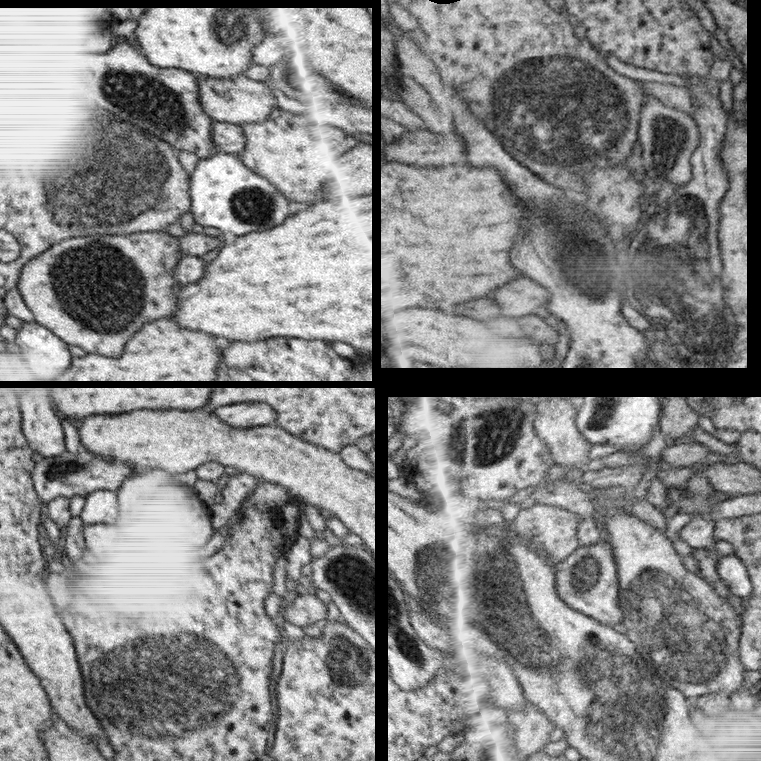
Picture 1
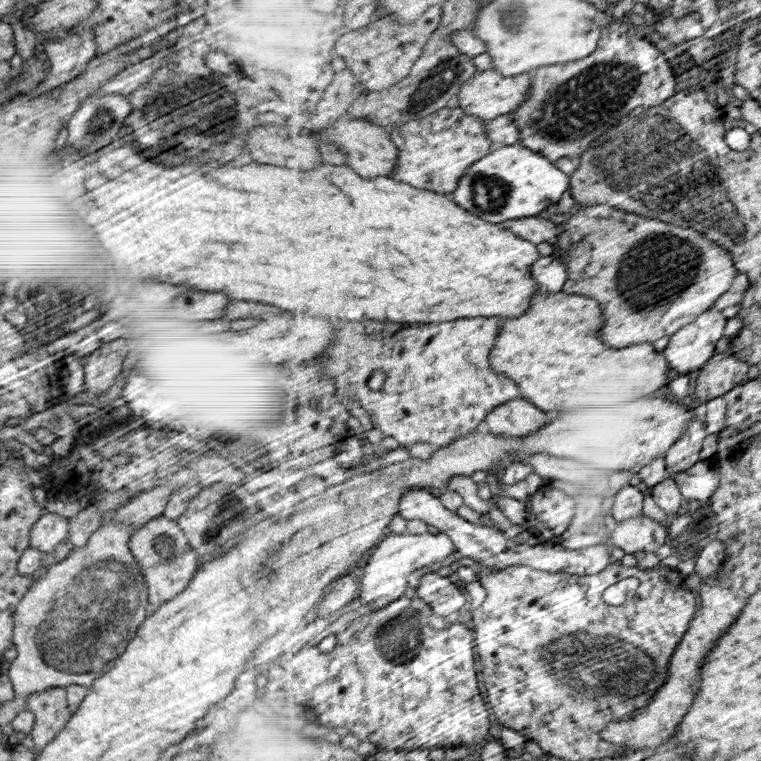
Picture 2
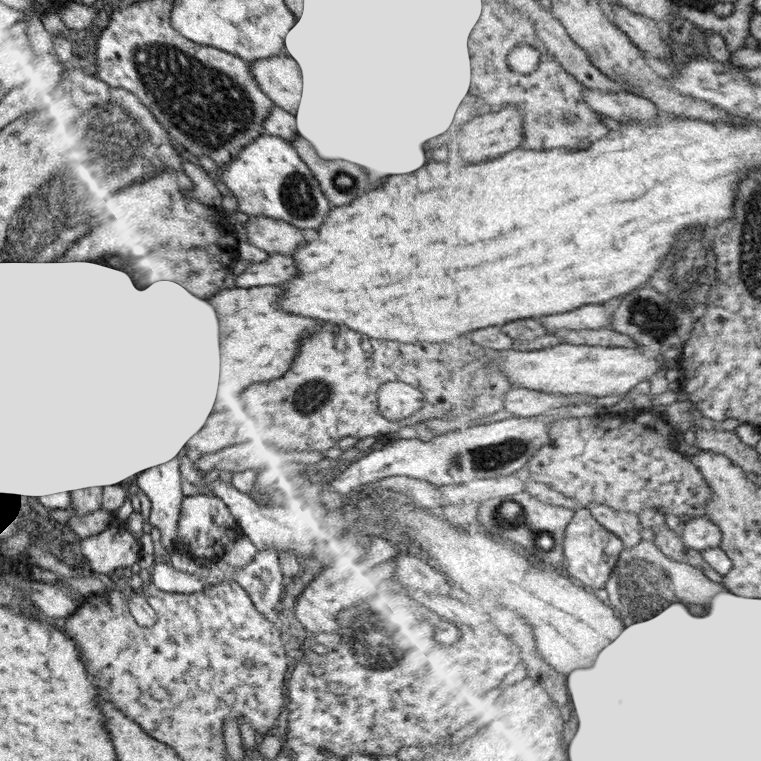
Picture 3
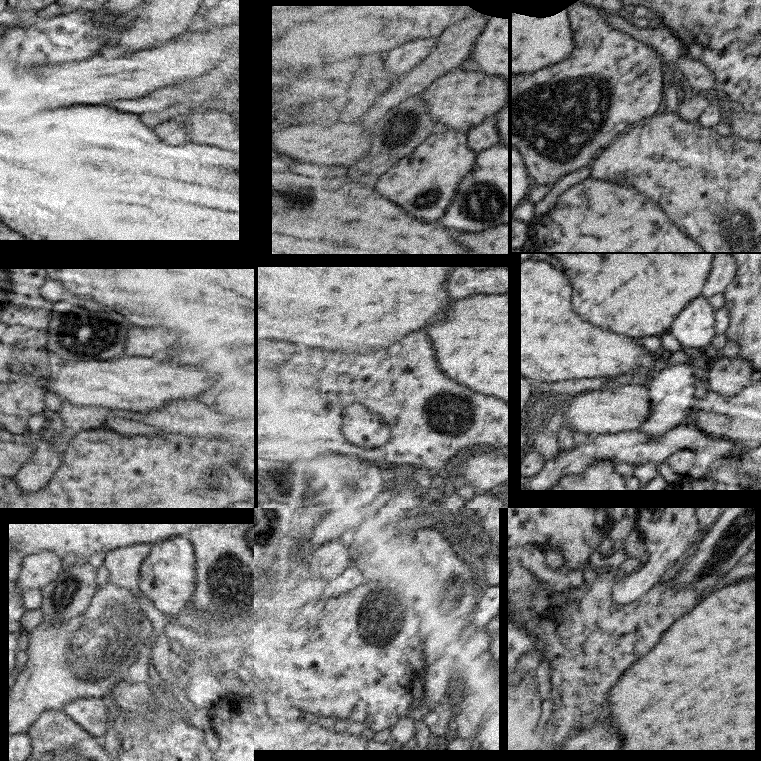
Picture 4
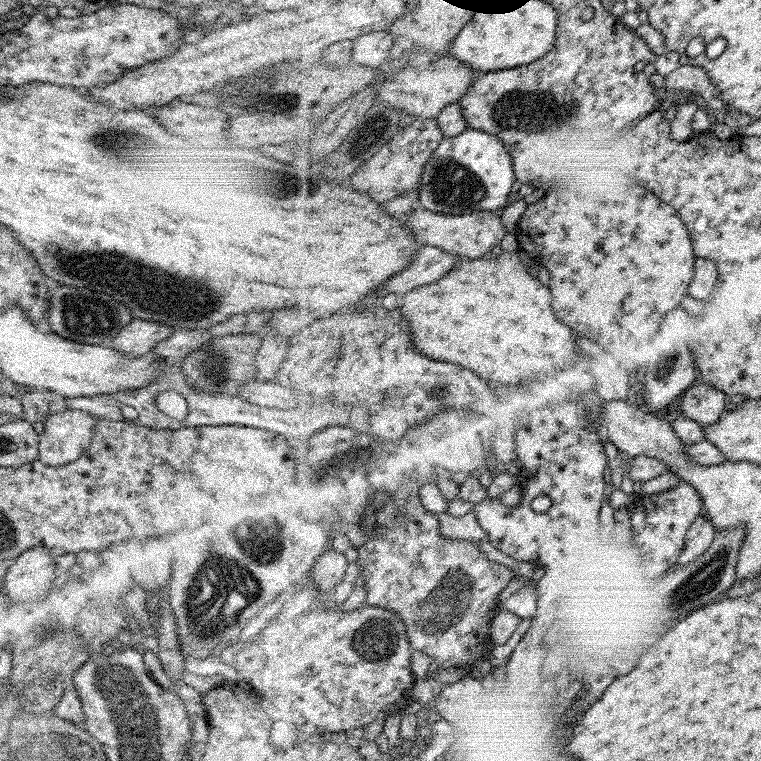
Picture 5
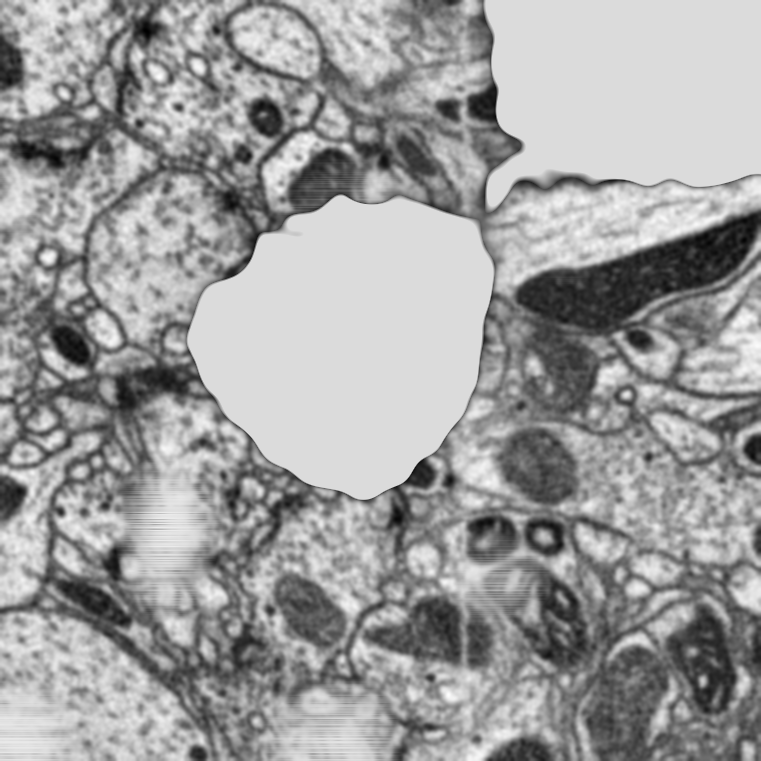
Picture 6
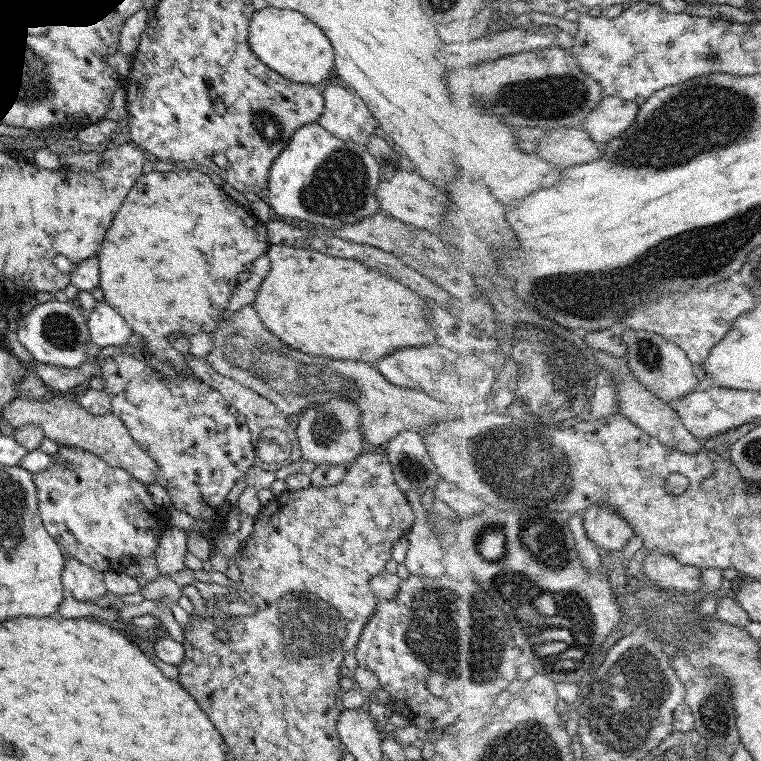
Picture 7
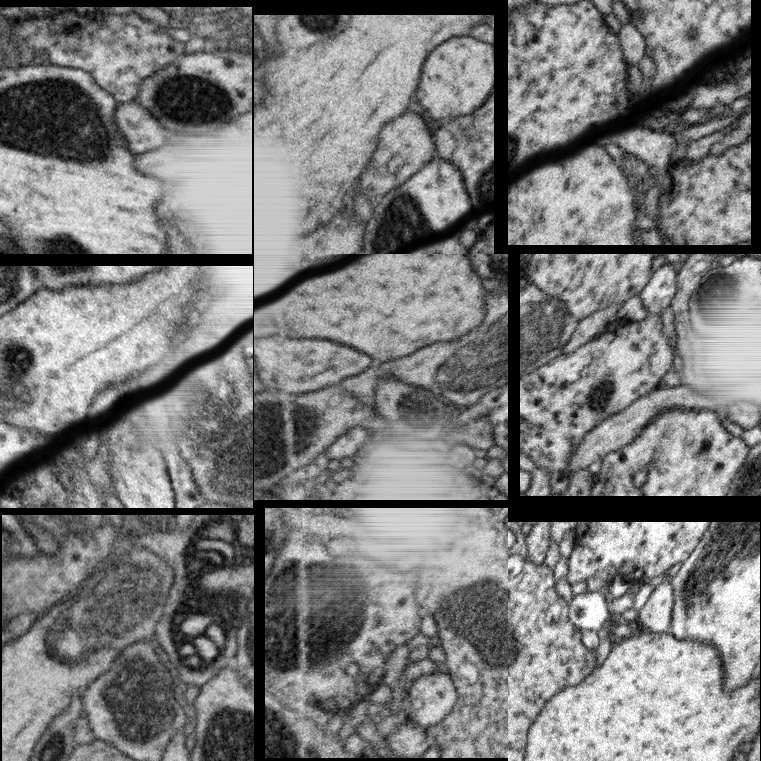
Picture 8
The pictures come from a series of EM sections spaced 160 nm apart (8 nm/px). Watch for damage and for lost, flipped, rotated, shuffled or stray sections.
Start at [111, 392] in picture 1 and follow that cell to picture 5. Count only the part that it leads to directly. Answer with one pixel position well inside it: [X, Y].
[488, 316]

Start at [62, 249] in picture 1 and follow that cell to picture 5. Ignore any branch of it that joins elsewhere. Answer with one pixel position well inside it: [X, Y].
[617, 258]

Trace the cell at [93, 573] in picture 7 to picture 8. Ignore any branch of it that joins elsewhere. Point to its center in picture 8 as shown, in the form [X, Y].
[658, 615]

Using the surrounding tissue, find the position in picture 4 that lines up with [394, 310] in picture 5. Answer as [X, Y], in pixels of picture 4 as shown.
[395, 331]

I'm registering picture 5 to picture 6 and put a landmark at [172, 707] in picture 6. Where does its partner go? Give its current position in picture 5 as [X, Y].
[581, 710]

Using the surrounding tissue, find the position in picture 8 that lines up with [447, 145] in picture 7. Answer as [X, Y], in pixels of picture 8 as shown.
[304, 172]

